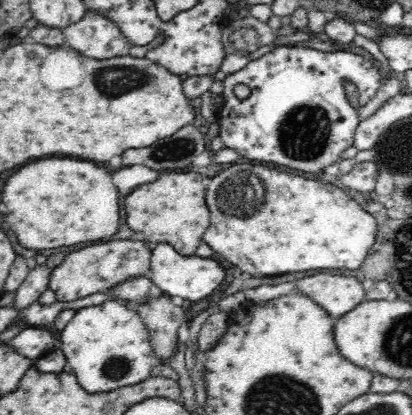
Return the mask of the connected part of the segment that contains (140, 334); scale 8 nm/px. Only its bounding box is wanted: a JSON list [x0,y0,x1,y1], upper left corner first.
[59,300,156,393]

